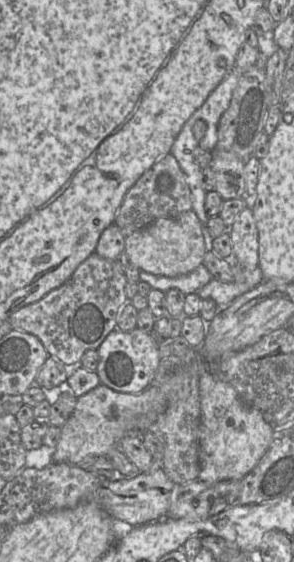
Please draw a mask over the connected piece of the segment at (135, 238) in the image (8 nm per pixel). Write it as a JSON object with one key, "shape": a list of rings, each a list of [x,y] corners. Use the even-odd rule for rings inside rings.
{"shape":[[[193,210],[175,218],[159,218],[125,237],[125,253],[139,270],[166,277],[185,275],[203,264],[210,235]]]}

